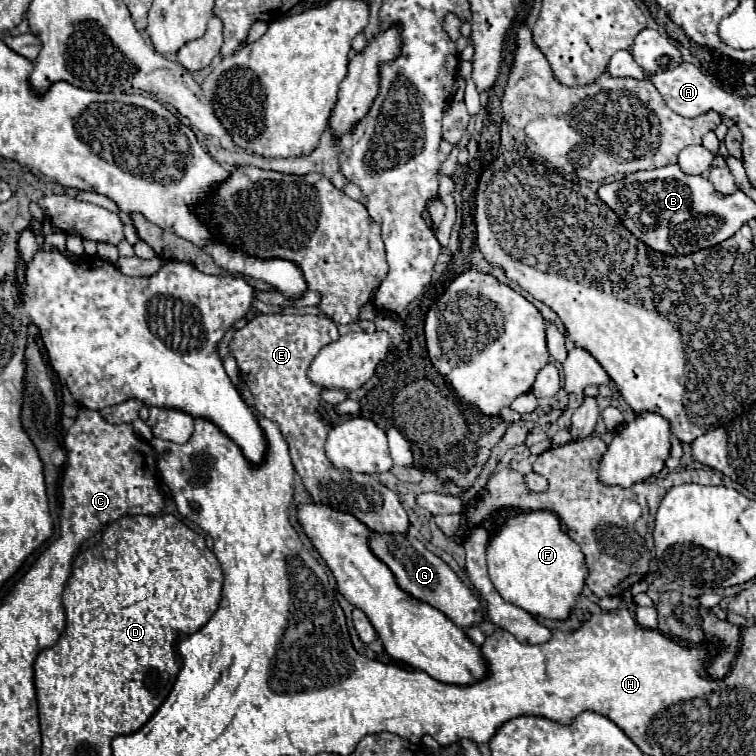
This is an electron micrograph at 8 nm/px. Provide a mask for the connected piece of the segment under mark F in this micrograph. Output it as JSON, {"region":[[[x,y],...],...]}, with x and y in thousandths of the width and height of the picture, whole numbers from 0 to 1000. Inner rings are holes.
{"region":[[[720,675],[669,685],[648,714],[643,741],[648,767],[669,796],[725,820],[751,820],[778,765],[767,722],[741,698],[741,688]]]}

